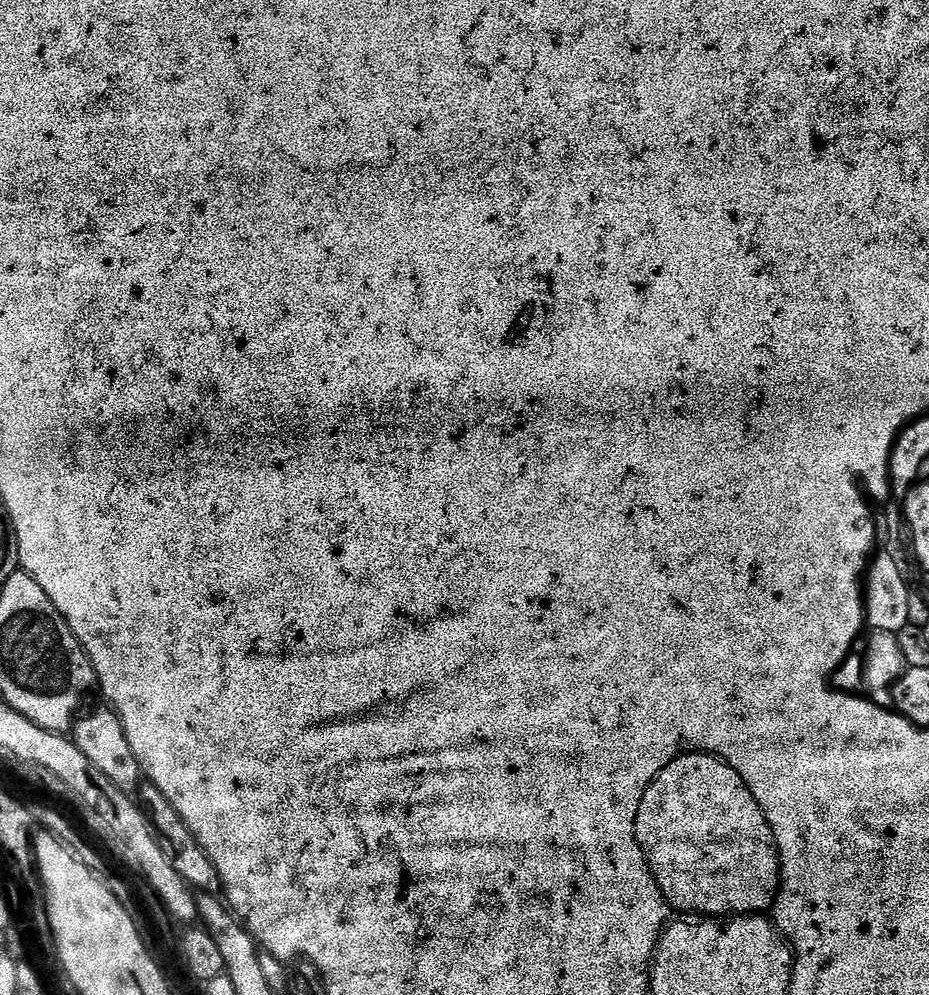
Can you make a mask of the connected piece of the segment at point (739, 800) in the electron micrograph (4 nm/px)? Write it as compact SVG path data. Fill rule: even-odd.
M684 753L658 774L642 794L636 819L642 854L666 898L669 909L700 918L764 914L775 905L780 889L780 855L762 806L724 760L708 753Z

